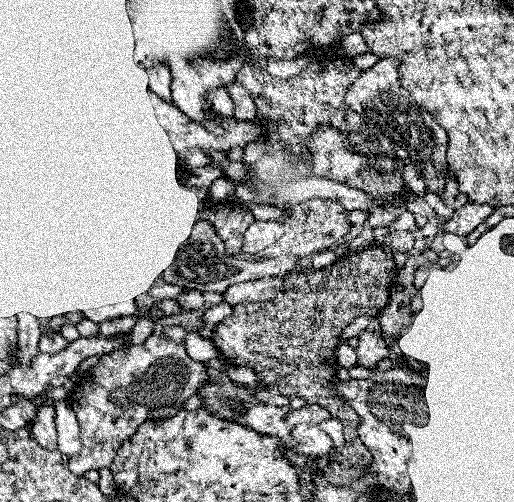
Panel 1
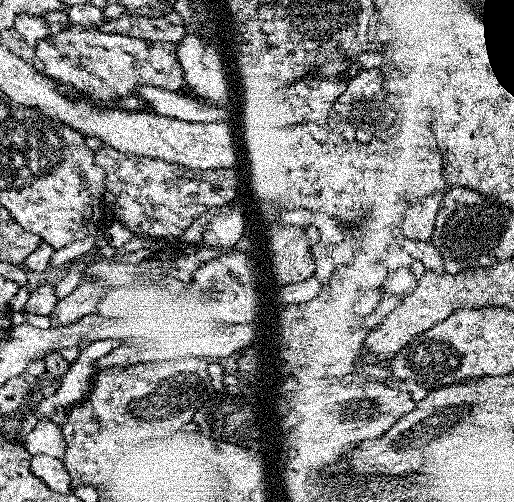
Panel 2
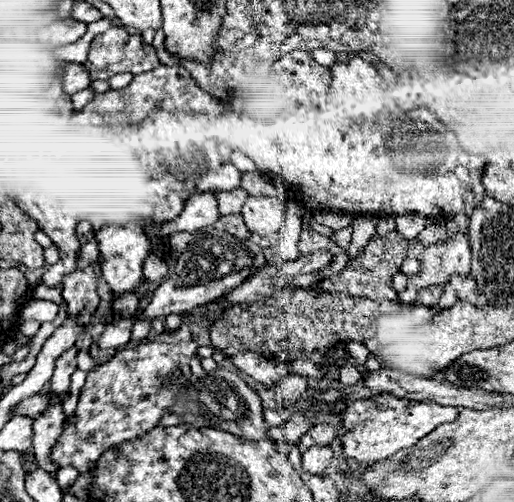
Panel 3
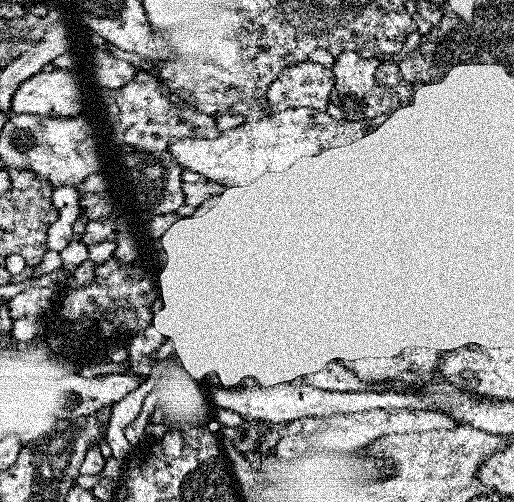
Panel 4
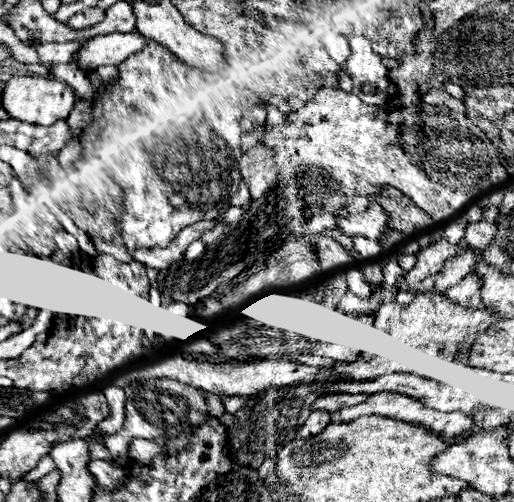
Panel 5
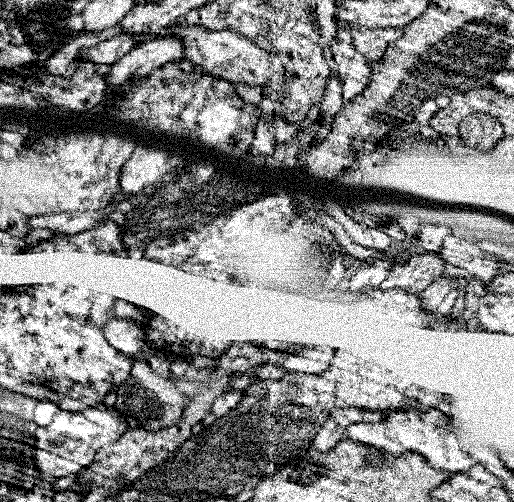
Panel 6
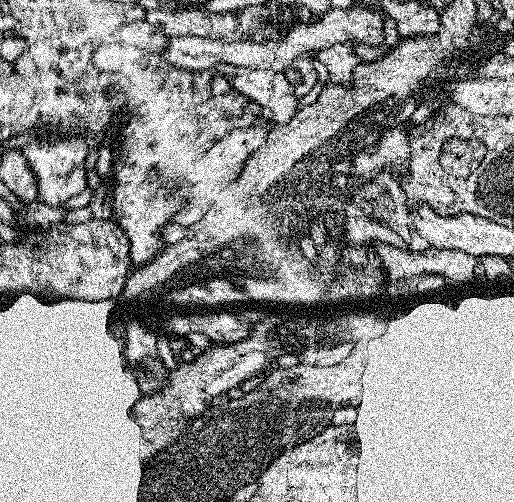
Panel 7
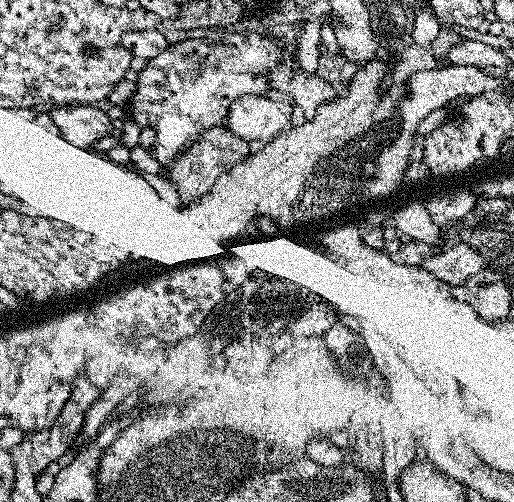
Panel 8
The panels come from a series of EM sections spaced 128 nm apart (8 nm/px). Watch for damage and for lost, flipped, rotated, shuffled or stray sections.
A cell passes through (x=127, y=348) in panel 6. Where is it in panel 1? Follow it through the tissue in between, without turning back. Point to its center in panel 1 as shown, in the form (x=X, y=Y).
(x=157, y=380)

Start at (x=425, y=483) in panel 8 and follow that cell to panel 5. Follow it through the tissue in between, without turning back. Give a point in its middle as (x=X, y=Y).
(x=483, y=460)

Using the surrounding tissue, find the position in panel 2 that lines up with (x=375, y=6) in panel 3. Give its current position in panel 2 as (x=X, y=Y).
(x=383, y=11)

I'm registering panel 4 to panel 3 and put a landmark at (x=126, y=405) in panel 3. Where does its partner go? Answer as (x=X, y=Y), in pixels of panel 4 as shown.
(x=140, y=402)

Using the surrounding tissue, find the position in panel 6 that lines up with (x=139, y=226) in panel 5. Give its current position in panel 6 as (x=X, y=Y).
(x=119, y=181)

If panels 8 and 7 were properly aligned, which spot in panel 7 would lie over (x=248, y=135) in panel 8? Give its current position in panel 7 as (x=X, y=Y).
(x=222, y=150)

